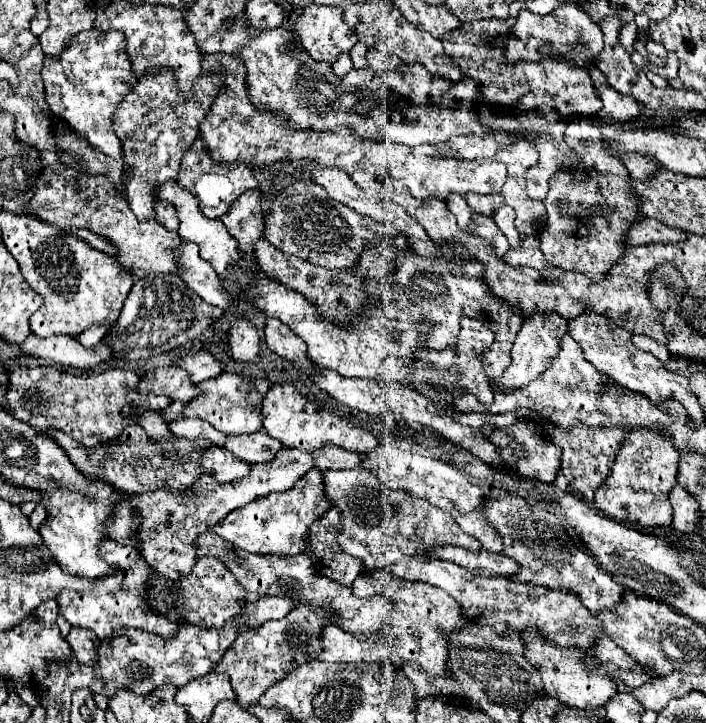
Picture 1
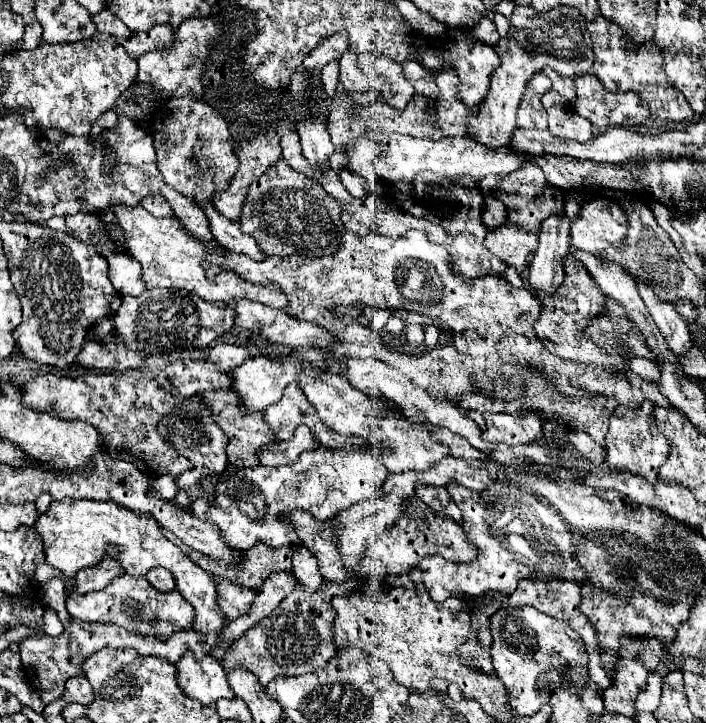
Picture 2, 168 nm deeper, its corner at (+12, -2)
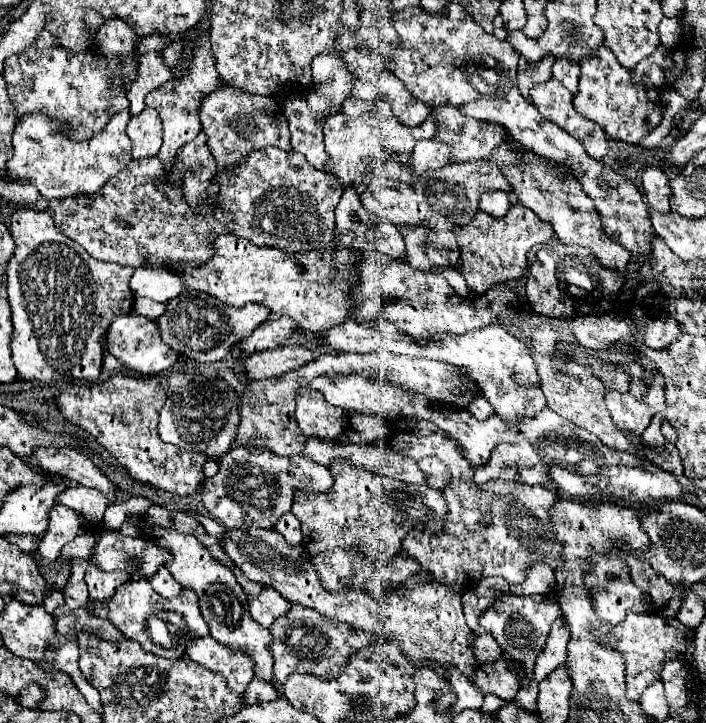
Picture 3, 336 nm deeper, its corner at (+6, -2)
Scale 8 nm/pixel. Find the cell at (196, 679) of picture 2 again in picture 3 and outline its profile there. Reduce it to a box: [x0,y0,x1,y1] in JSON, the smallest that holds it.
[186,636,254,694]

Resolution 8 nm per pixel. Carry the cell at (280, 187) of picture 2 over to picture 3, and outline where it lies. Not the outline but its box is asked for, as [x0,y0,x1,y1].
[48,148,342,268]

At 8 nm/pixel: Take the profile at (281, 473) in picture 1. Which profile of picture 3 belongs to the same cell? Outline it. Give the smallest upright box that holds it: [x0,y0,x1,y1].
[150,566,182,598]

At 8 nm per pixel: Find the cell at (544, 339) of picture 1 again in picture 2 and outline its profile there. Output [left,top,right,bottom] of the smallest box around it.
[528,216,570,292]

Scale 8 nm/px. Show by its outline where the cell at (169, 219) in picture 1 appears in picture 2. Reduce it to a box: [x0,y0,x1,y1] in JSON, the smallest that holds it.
[140,194,172,218]

